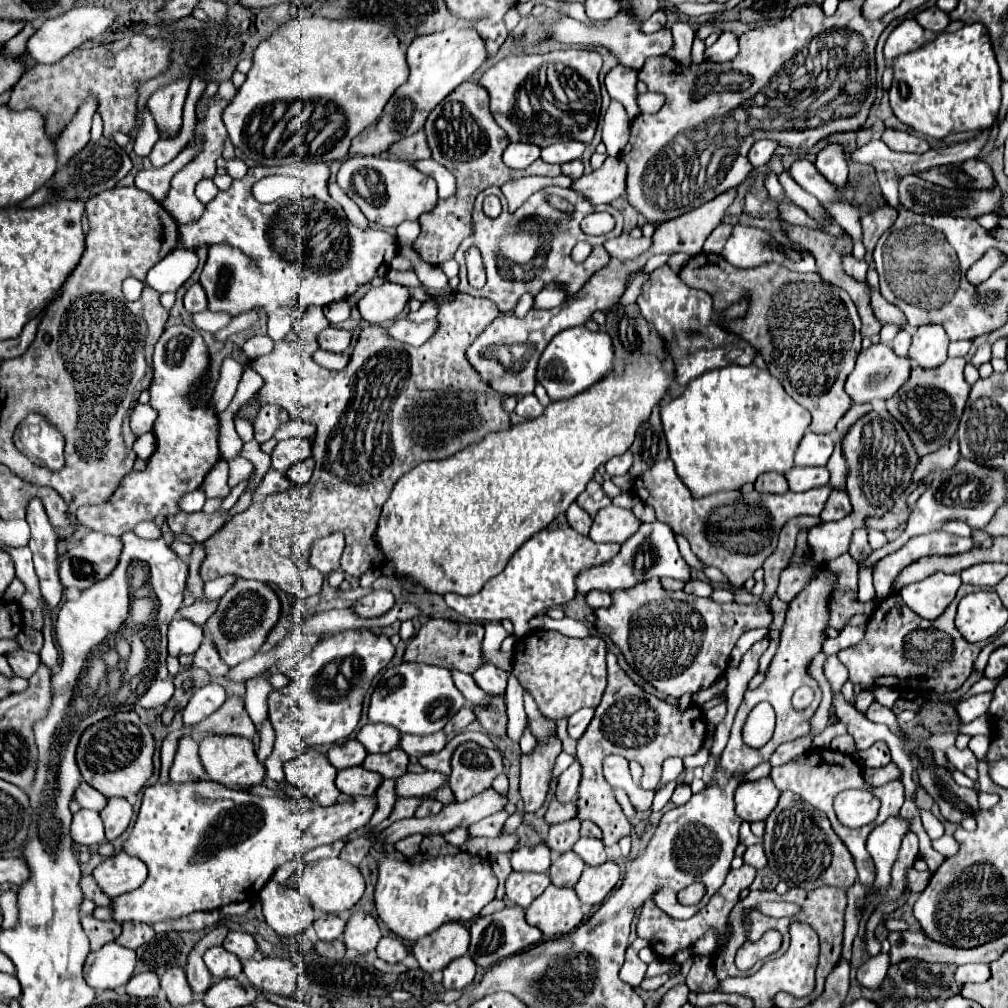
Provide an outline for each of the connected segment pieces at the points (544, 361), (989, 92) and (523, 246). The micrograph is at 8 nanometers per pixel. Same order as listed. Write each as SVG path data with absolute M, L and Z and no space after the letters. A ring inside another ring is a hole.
M584 325L566 329L564 333L556 335L548 347L544 349L538 365L538 383L544 385L548 397L552 401L564 401L568 397L580 395L592 385L596 385L602 377L614 371L614 351L612 351L612 337L606 331L588 331Z
M982 23L966 25L956 33L940 33L926 47L900 55L894 61L890 107L894 115L928 139L952 133L982 131L996 123L1000 109L1000 69Z
M490 187L486 191L482 191L478 197L476 197L476 203L474 203L474 235L470 235L468 239L462 241L462 245L458 247L454 259L458 261L460 265L460 285L458 285L458 291L460 293L466 293L466 295L472 295L472 297L486 297L486 299L492 299L500 313L508 313L508 311L514 311L520 297L524 293L540 293L546 285L550 283L558 283L562 287L566 287L566 293L568 295L574 295L576 291L580 291L580 287L584 287L584 283L588 283L588 279L600 271L600 267L606 267L608 265L608 259L610 255L606 253L604 249L604 243L608 239L614 239L622 233L622 213L618 209L614 209L612 205L600 205L600 211L608 211L614 219L616 219L616 227L614 231L610 231L608 235L600 235L600 237L590 237L590 235L584 235L582 229L580 229L580 221L588 215L596 211L596 207L592 207L584 197L580 197L578 193L574 193L572 189L560 189L560 187L548 187L544 191L538 191L534 193L524 205L520 205L516 211L510 211L508 209L508 203L504 201L504 195L498 187ZM546 193L556 193L556 195L564 195L564 199L568 199L570 203L574 203L576 207L576 213L572 219L566 219L562 213L558 213L554 207L550 207L546 201L544 201L544 195ZM486 195L498 195L500 201L502 201L502 215L498 219L490 219L484 215L482 211L482 201ZM534 221L538 225L544 227L544 233L542 237L538 233L534 233ZM548 235L548 249L544 253L544 257L540 259L540 251L544 247L544 237ZM578 241L588 241L592 245L592 253L590 257L582 263L582 265L576 265L572 259L570 259L570 251L572 247L578 243ZM470 247L476 247L480 249L482 253L482 261L484 261L484 269L486 269L486 275L488 275L488 283L482 287L482 289L474 289L472 285L468 285L468 277L466 277L466 263L464 263L464 255Z

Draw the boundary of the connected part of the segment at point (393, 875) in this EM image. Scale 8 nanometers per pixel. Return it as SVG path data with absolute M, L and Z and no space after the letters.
M462 851L456 855L440 855L418 865L388 855L380 859L378 867L380 875L374 891L378 915L390 931L408 941L418 941L448 921L466 923L474 919L494 899L498 885L488 859Z

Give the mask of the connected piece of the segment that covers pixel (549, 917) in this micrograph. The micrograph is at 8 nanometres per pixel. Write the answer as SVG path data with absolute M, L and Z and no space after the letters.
M550 885L526 909L526 921L542 931L544 937L558 937L570 933L580 925L584 913L574 889L560 889Z

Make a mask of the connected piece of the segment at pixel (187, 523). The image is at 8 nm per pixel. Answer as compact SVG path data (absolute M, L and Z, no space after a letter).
M228 511L178 513L168 517L168 525L176 535L190 535L196 541L206 541L226 523L226 519L228 519Z

